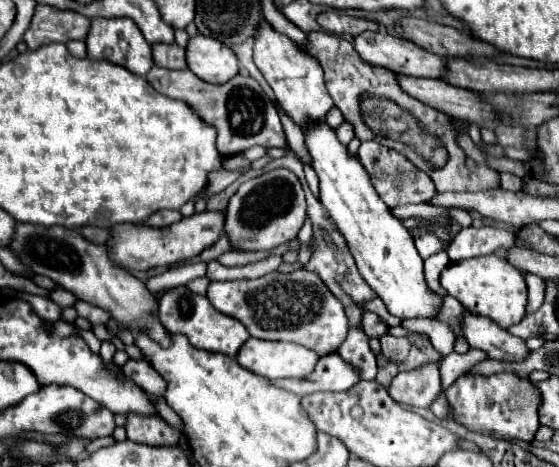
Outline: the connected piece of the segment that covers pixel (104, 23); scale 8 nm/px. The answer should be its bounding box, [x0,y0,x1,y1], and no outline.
[86,17,152,75]

